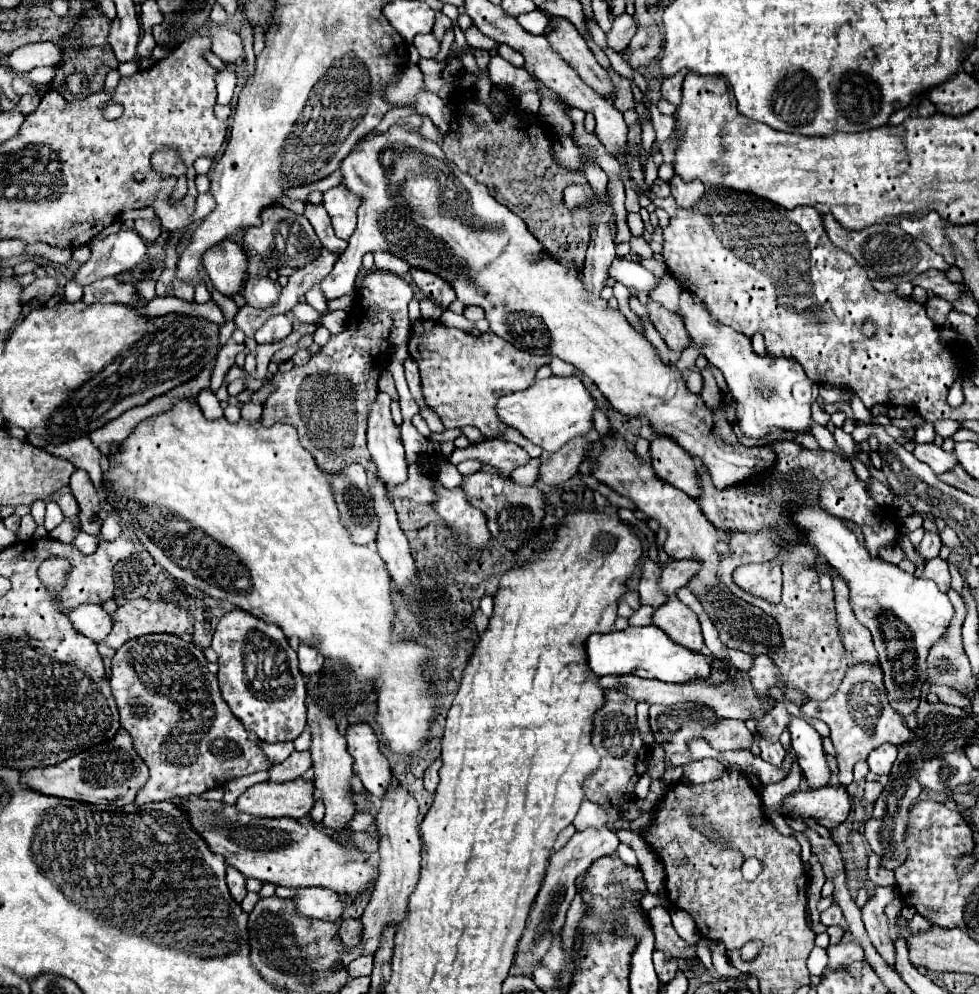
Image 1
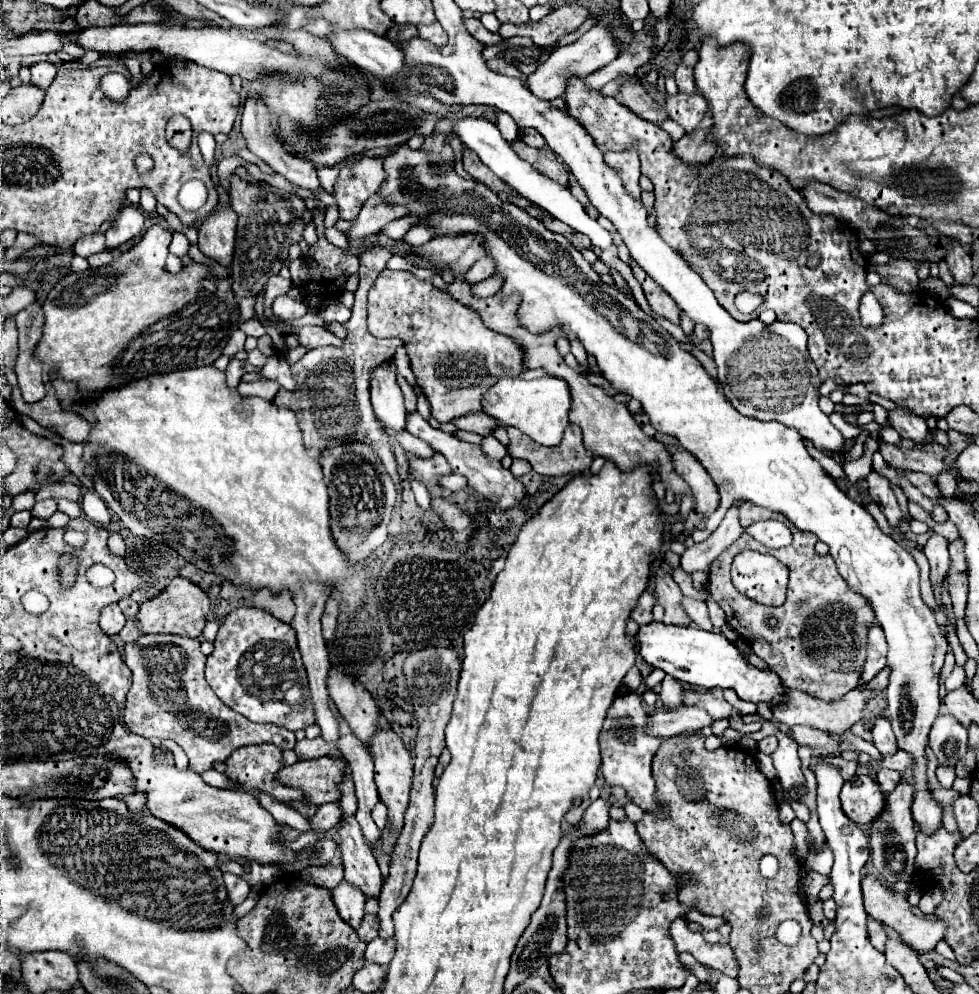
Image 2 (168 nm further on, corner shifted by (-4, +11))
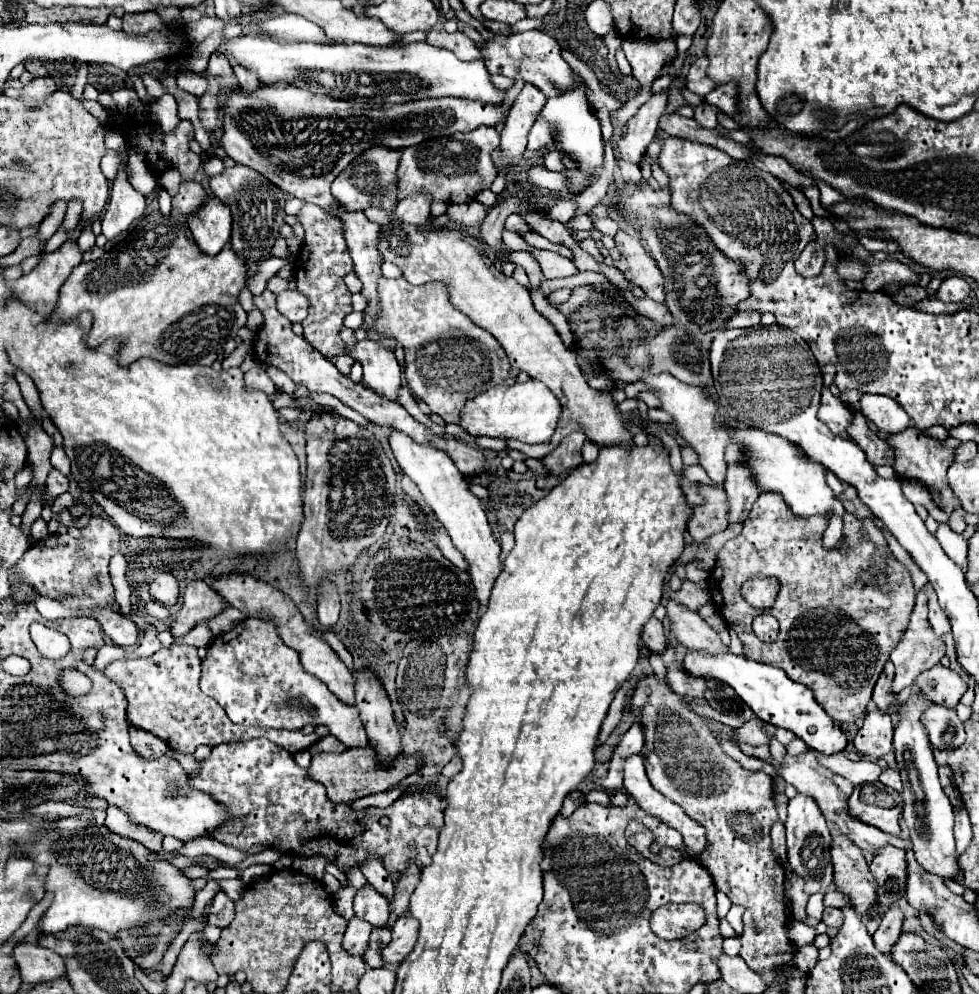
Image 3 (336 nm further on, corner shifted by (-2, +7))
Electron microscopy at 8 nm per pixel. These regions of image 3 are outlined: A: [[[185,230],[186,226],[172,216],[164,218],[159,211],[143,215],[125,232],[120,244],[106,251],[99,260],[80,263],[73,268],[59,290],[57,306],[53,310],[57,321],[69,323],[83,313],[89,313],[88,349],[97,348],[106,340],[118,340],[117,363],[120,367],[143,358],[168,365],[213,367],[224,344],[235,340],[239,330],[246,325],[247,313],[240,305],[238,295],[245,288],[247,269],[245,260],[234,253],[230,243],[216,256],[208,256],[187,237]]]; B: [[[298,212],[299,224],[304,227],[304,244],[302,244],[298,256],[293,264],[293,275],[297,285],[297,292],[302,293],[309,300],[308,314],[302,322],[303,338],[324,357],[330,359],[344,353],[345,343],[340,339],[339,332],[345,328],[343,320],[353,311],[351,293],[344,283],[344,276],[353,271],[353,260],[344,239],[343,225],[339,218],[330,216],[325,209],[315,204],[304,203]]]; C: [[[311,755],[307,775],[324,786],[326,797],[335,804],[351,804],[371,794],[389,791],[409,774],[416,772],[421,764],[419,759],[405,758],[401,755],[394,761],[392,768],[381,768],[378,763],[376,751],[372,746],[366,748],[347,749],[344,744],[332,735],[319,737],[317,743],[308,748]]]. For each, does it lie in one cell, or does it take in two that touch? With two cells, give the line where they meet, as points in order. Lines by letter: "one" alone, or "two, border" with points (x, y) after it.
A: one
B: one
C: two, border (347, 749), (338, 752), (317, 753), (311, 756)

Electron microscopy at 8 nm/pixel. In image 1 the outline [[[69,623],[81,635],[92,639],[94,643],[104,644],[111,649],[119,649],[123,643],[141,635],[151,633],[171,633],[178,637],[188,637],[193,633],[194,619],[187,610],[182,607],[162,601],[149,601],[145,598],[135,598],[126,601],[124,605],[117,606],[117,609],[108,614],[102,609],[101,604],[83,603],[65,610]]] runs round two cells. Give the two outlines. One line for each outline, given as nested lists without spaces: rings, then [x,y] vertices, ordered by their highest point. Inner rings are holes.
[[[135,598],[126,601],[124,605],[117,606],[117,609],[110,614],[112,621],[112,630],[109,635],[103,639],[101,644],[111,647],[111,649],[119,649],[123,643],[141,635],[149,635],[151,633],[171,633],[178,637],[188,637],[193,633],[194,619],[187,610],[182,607],[162,601],[149,601],[145,598]]]
[[[83,603],[68,608],[65,614],[74,629],[81,635],[92,639],[94,643],[101,644],[112,630],[110,614],[102,609],[101,604]]]

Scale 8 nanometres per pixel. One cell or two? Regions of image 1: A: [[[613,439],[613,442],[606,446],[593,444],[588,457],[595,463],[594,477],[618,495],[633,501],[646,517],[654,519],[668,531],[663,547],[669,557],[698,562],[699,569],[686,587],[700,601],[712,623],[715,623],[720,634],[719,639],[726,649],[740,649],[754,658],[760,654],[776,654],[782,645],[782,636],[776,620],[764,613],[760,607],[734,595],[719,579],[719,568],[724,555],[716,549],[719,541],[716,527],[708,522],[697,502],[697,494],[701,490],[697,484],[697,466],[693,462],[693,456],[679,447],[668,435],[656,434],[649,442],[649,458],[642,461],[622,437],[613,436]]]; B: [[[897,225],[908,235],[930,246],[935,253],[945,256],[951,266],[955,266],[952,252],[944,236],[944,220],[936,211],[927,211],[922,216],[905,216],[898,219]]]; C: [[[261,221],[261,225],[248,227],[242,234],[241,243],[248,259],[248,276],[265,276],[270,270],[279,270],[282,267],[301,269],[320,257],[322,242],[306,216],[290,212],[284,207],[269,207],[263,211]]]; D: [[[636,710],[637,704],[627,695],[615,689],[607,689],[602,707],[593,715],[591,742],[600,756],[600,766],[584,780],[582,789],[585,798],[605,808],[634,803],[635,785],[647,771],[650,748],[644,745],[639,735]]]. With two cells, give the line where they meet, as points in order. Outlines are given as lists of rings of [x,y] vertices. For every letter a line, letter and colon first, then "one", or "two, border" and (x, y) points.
A: two, border (650, 457), (651, 468), (657, 476), (680, 488), (689, 496), (696, 498)
B: one
C: one
D: one

